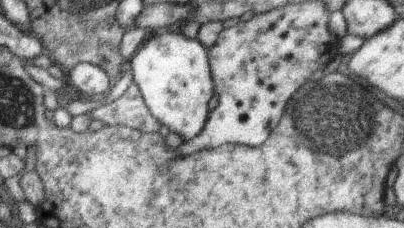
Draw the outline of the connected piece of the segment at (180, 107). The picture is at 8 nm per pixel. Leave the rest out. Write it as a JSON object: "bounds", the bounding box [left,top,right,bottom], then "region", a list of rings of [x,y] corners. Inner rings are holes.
{"bounds":[126,28,214,143],"region":[[[178,28],[152,33],[150,38],[143,41],[131,60],[127,61],[126,68],[133,71],[133,80],[137,84],[146,106],[151,115],[167,129],[177,133],[183,143],[191,141],[204,128],[210,111],[207,104],[213,97],[214,81],[211,75],[207,48],[196,39],[186,39]]]}

